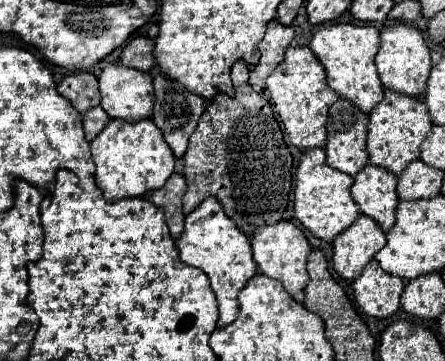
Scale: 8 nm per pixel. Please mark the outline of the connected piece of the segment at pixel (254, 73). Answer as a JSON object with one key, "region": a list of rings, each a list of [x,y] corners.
{"region":[[[273,20],[271,26],[267,26],[265,38],[259,42],[261,60],[249,74],[249,84],[255,90],[259,92],[265,90],[267,76],[285,60],[285,50],[289,48],[291,40],[293,40],[293,28],[287,28],[277,20]]]}

